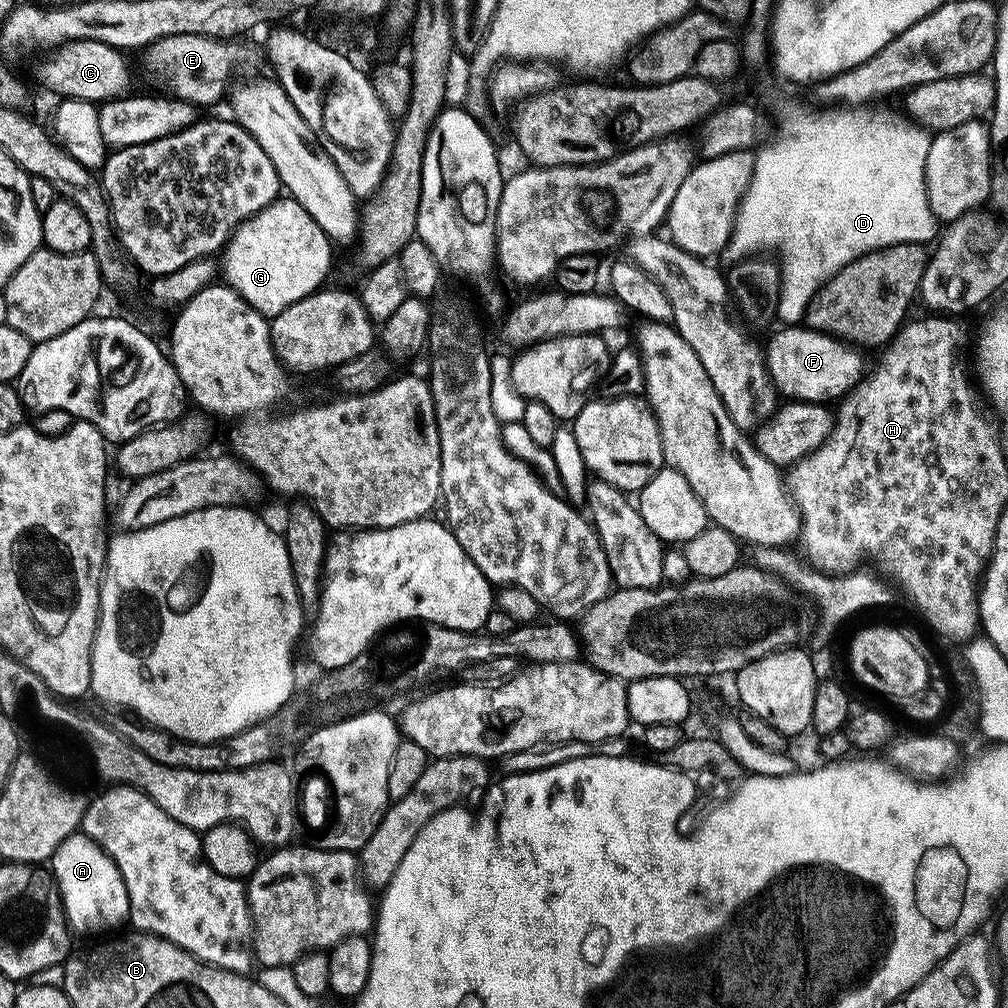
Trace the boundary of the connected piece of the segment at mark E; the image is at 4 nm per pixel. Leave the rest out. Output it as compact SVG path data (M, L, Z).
M180 34L167 36L149 44L146 55L152 59L158 75L164 79L173 97L188 101L193 106L212 104L220 100L229 91L228 79L236 68L236 63L243 58L244 52L239 43L229 42L224 38L214 36L199 36L198 34Z

